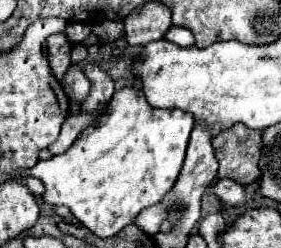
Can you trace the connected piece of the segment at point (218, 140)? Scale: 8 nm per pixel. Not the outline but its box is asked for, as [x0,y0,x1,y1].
[213,123,263,185]

